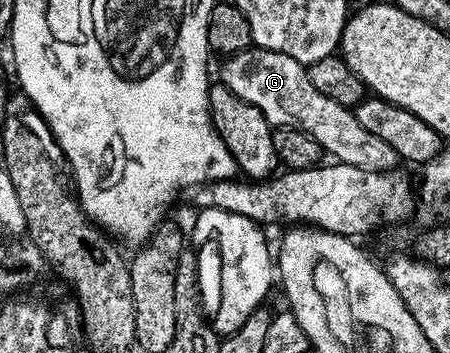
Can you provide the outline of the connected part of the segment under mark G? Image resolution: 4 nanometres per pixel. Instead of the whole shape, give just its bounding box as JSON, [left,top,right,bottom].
[218,47,400,170]

